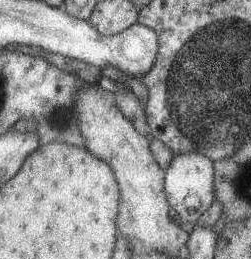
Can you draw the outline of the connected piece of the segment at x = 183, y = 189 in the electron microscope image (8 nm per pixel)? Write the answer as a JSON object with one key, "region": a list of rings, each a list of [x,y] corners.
{"region":[[[199,152],[175,156],[164,175],[164,190],[166,191],[170,207],[176,211],[177,220],[179,222],[189,221],[189,223],[195,225],[198,223],[198,219],[209,211],[209,207],[211,207],[211,204],[216,200],[214,175],[214,162]]]}

